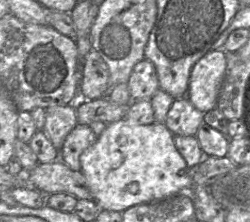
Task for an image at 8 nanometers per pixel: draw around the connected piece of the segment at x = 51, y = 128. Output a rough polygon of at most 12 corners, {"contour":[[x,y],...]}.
{"contour":[[76,103],[45,109],[43,132],[60,151],[77,126]]}

